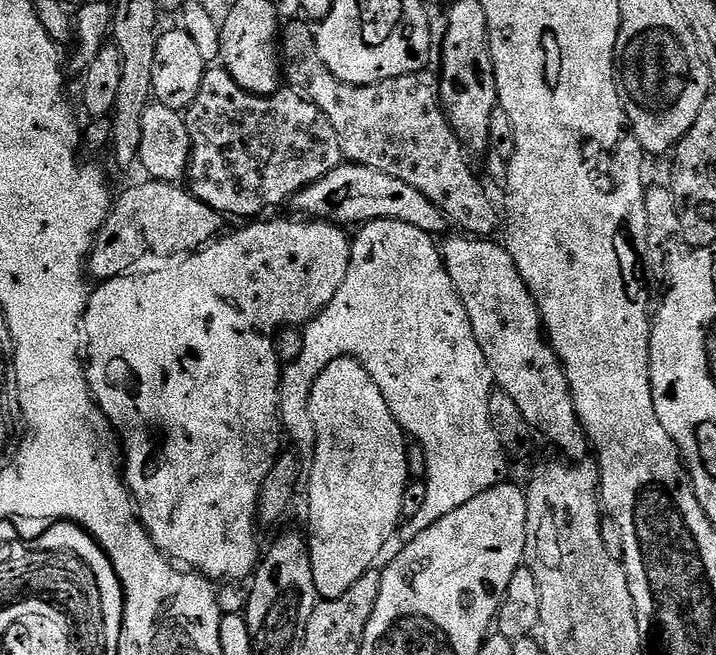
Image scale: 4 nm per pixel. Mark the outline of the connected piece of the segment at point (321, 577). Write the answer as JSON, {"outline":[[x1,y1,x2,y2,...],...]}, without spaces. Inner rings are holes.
{"outline":[[340,356,320,371,308,395,308,419,316,431,316,452,310,458,312,473,309,471,306,476,306,539,310,562,314,566,316,595,320,600,333,600,342,598,342,594,375,565,372,563,379,558,384,543,394,536,405,515,406,493,410,488,408,448,404,445,406,433,394,414,390,414,390,406,386,406,382,390,374,386,374,378,370,378,364,367,351,356]]}

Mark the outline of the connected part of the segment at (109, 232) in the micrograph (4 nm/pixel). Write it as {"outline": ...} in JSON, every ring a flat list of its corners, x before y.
{"outline":[[151,178,145,181,145,184,136,184,133,188,126,189,121,196,119,193,115,197,112,212,106,218,88,255,87,265,91,277,101,274,100,262,103,258,168,262,173,258,183,258,193,252,199,252,225,231,225,217,206,206,206,202,193,196,187,187]]}

